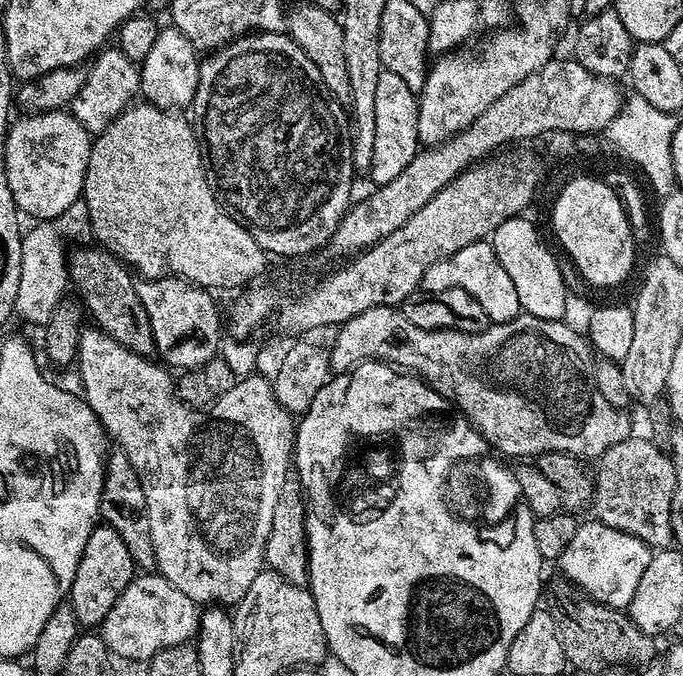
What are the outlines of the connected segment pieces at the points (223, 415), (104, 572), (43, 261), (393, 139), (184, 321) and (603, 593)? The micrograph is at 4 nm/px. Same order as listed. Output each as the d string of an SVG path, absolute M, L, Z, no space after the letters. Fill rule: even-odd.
M96 326L85 327L80 333L78 365L80 364L80 384L84 387L82 399L88 403L88 408L94 410L105 433L112 435L113 432L116 435L116 440L120 443L117 444L119 451L124 452L126 458L130 458L134 470L138 470L138 482L142 482L142 490L146 494L150 538L154 538L155 571L164 576L166 582L170 582L170 586L182 590L182 594L186 594L186 598L190 598L197 606L235 606L244 597L246 590L250 590L254 578L258 578L258 574L265 571L266 540L270 538L270 522L274 522L274 506L278 502L278 494L282 494L282 486L290 479L297 421L275 396L273 381L259 374L251 374L252 376L246 377L245 380L244 377L237 379L234 390L222 394L222 398L218 398L207 410L201 410L182 403L176 396L174 376L167 367L151 363L154 362L149 357L132 353Z
M97 526L94 531L89 532L86 550L78 562L70 593L70 603L76 615L77 625L103 624L106 614L110 614L114 602L118 602L122 590L126 590L126 586L137 572L136 563L130 558L130 550L126 550L126 542L122 542L122 538L118 536L118 530Z
M83 199L76 200L70 206L70 210L66 210L63 214L54 220L42 220L33 223L33 228L25 231L22 235L22 274L18 282L18 294L16 295L16 311L17 317L21 316L24 320L29 320L32 324L45 326L51 321L56 307L65 299L66 291L70 288L69 281L69 249L64 249L64 240L80 240L85 235L89 235L88 227L88 211L84 205Z
M381 71L378 87L374 93L374 158L370 169L373 185L379 186L386 182L394 182L394 178L398 178L398 174L402 174L402 170L406 170L406 166L410 166L410 162L420 151L422 145L418 138L419 109L420 102L417 93L412 92L410 86L406 86L406 82L402 82L402 78L398 78L398 74Z
M171 274L160 280L141 279L136 288L149 315L155 351L169 369L197 368L217 359L219 352L216 351L220 348L220 312L212 301L213 293L209 289Z
M599 522L581 523L577 527L570 546L566 546L566 554L558 561L563 579L580 588L585 597L596 600L611 608L627 609L634 598L634 590L638 590L638 582L642 582L642 574L646 566L650 566L653 549L646 542L634 538L625 532L614 530Z

